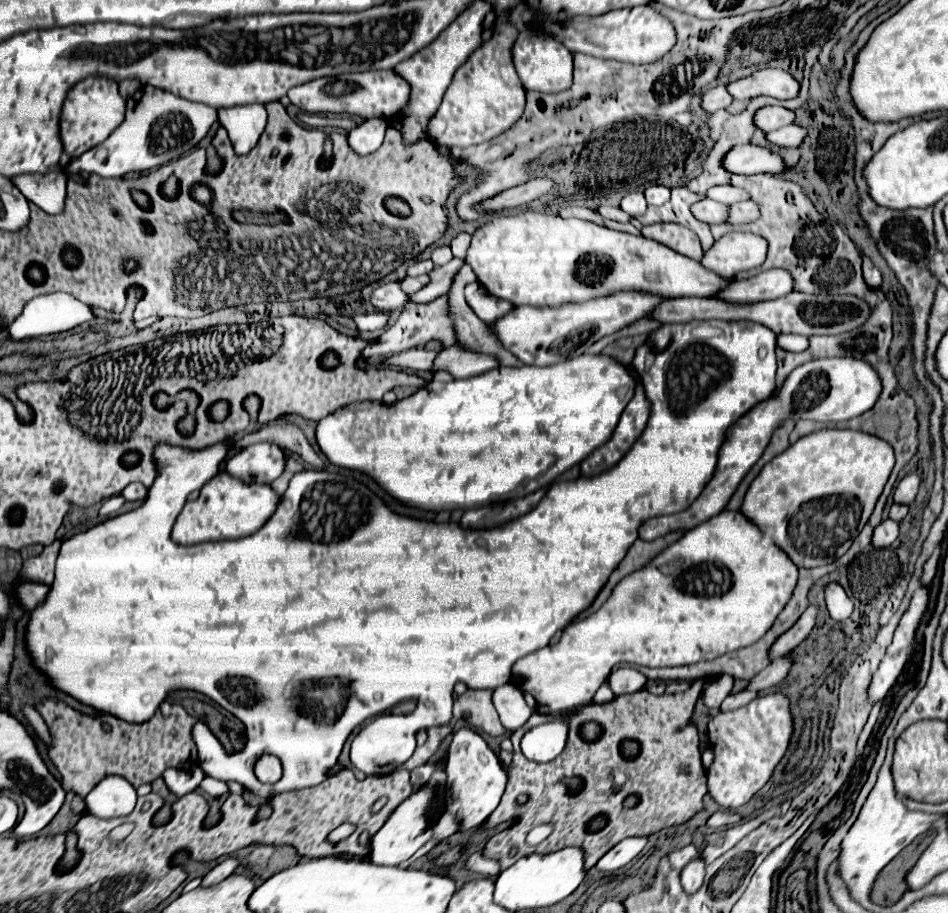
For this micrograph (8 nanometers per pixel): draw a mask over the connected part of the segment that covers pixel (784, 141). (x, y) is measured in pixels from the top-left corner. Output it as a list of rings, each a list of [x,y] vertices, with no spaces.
[[[790,124],[788,128],[780,128],[780,130],[768,132],[768,134],[766,134],[766,140],[768,140],[772,146],[786,146],[786,148],[792,148],[792,146],[798,146],[798,144],[802,142],[802,138],[806,136],[804,132],[806,132],[804,128]]]

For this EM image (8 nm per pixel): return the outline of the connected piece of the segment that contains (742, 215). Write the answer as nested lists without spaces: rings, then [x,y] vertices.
[[[744,200],[744,202],[736,202],[730,206],[728,210],[728,224],[744,224],[744,222],[754,222],[760,216],[758,206],[752,200]]]

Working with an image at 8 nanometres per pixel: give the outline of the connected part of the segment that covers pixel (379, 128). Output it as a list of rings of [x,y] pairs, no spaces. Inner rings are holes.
[[[364,120],[358,124],[350,134],[348,134],[348,144],[354,148],[358,154],[372,154],[380,148],[384,130],[386,130],[386,120]]]

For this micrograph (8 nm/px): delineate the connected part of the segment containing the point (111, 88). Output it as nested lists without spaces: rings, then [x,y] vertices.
[[[88,76],[80,80],[80,84],[76,84],[68,92],[68,98],[64,102],[62,116],[60,116],[60,136],[62,136],[64,150],[72,158],[78,158],[86,150],[104,142],[110,136],[110,132],[124,120],[124,108],[126,108],[126,102],[118,94],[118,82],[104,76]]]

